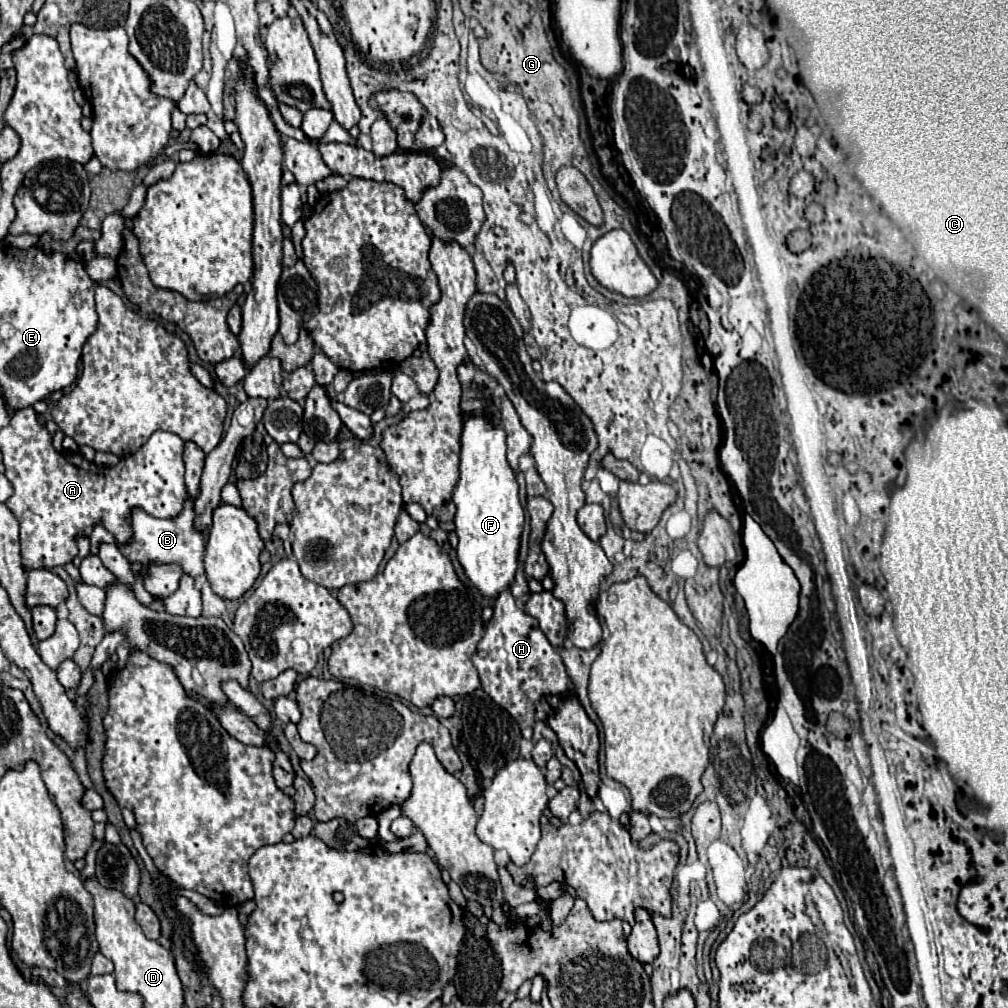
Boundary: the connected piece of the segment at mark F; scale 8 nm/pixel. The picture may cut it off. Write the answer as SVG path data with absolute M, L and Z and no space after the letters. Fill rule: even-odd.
M464 360L458 368L462 382L460 410L464 414L462 452L460 452L460 480L454 488L452 500L456 504L456 556L470 578L470 582L486 598L496 598L508 588L516 574L516 556L520 534L524 526L524 510L518 498L516 472L506 460L506 432L500 422L500 406L494 394L494 378L482 372L472 360Z

